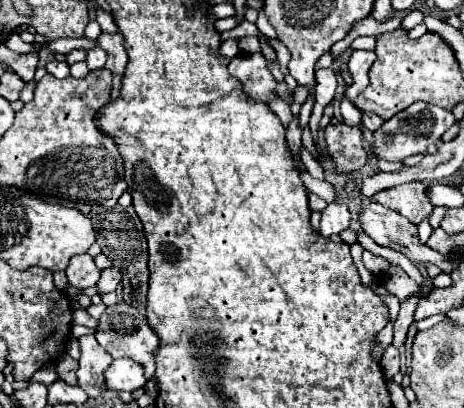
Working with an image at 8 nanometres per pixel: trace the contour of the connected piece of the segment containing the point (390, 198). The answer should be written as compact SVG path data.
M420 181L384 189L384 191L376 193L372 199L388 209L398 211L400 215L410 219L410 223L414 223L414 225L424 221L434 209L434 205L430 203L430 197L428 197L428 187Z

